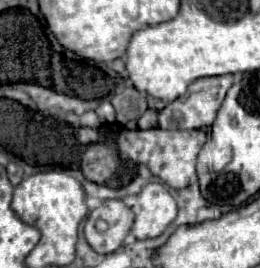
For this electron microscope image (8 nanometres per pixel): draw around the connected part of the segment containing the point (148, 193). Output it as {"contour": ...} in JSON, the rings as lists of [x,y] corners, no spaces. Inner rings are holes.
{"contour":[[[150,182],[144,186],[144,190],[138,194],[138,202],[134,204],[132,210],[136,214],[132,234],[138,240],[160,236],[178,214],[176,200],[158,182]]]}

